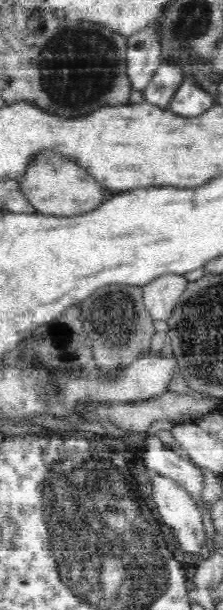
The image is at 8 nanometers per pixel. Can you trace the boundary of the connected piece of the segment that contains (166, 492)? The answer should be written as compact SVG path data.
M150 473L150 481L153 502L155 503L148 503L148 507L155 519L160 519L167 526L170 526L179 541L180 548L187 553L191 552L194 557L197 557L207 534L203 525L203 516L197 507L196 500L178 482L161 476L159 473Z

